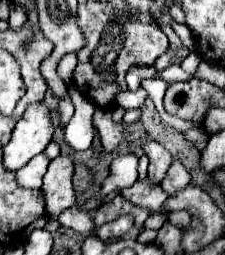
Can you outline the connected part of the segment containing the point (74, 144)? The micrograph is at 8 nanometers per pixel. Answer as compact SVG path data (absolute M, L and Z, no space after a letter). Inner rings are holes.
M74 82L70 86L70 100L76 108L72 120L64 128L64 138L72 150L88 150L92 146L94 130L92 130L92 114L94 114L94 104L76 88Z

